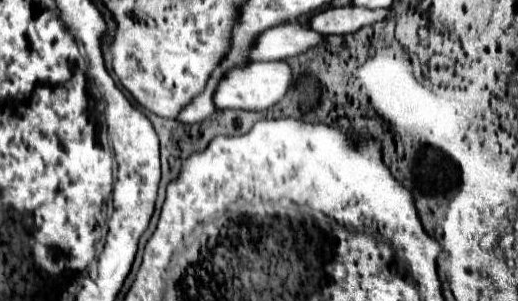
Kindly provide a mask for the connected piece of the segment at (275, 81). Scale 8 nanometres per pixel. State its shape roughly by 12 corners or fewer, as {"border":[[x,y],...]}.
{"border":[[285,61],[249,63],[225,75],[217,109],[265,111],[293,83]]}

